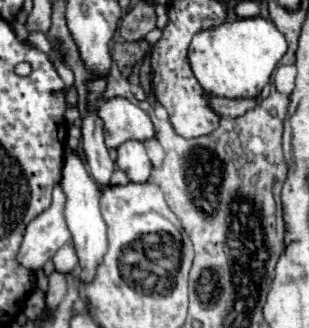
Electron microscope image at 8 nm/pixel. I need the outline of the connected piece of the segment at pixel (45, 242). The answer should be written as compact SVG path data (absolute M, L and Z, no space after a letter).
M56 185L52 193L52 205L26 227L26 235L18 253L18 261L24 267L38 271L60 247L72 241L72 235L64 223L64 205L66 195L62 187Z

